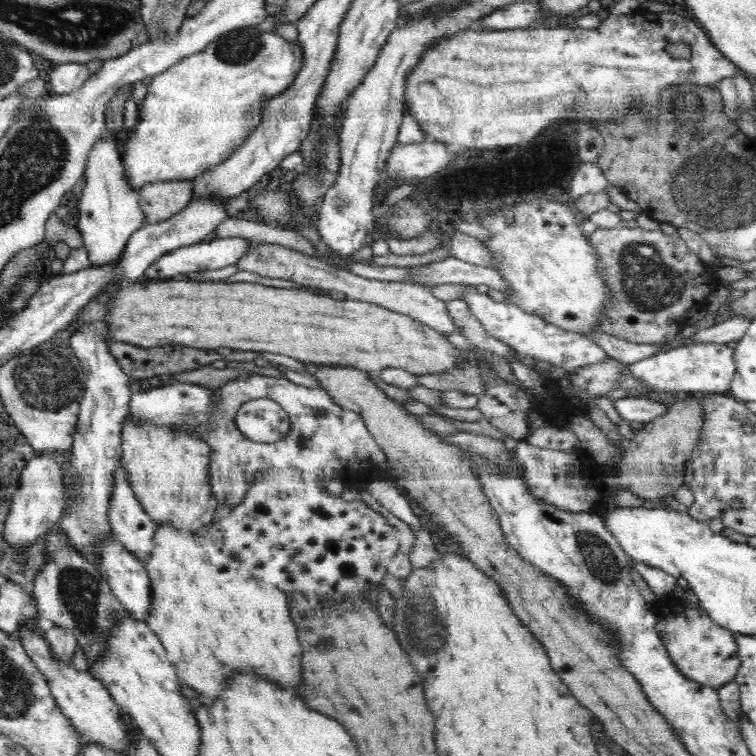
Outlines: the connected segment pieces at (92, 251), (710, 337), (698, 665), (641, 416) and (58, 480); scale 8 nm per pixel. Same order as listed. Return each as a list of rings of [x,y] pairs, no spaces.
[[[107,131],[95,141],[87,156],[85,186],[79,198],[80,221],[76,227],[90,256],[90,266],[109,267],[110,264],[121,263],[122,252],[126,250],[130,236],[146,224],[139,202],[139,191],[129,184],[128,172],[125,172],[124,156]]]
[[[733,315],[722,323],[716,323],[707,329],[700,329],[692,338],[686,340],[684,345],[699,342],[727,344],[732,340],[740,340],[746,334],[752,321],[746,315]]]
[[[686,610],[684,614],[676,614],[668,620],[657,622],[654,630],[660,635],[676,670],[680,671],[684,678],[714,690],[728,682],[734,682],[733,678],[741,666],[737,655],[736,634],[716,624],[705,610]]]
[[[624,397],[614,401],[620,416],[629,422],[652,422],[668,412],[668,406],[648,397]]]
[[[35,454],[22,469],[19,490],[12,498],[12,505],[4,522],[3,537],[12,548],[28,551],[38,539],[58,524],[67,508],[63,494],[62,467],[54,455]]]

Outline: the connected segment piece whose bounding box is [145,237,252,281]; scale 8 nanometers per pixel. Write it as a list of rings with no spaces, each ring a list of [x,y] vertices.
[[[239,237],[200,242],[160,256],[145,270],[145,274],[162,281],[188,272],[218,270],[224,266],[236,265],[250,248],[252,244]]]

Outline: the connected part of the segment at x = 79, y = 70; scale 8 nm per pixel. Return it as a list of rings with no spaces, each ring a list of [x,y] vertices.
[[[85,63],[59,64],[55,66],[49,75],[49,93],[56,95],[74,92],[74,90],[80,88],[90,76]]]

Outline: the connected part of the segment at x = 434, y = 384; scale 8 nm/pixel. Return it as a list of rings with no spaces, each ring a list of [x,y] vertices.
[[[474,365],[470,368],[454,368],[453,371],[444,371],[436,375],[415,375],[420,385],[430,390],[460,390],[468,394],[475,394],[477,397],[483,395],[483,374],[482,368]]]

